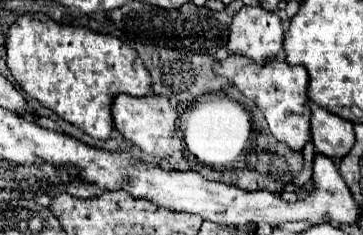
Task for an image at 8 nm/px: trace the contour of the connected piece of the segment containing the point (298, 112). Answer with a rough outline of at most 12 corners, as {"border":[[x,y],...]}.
{"border":[[230,55],[214,71],[302,153],[312,139],[308,71]]}

